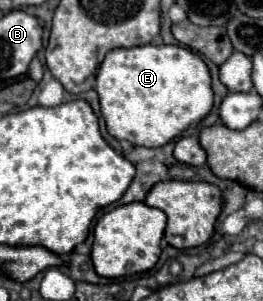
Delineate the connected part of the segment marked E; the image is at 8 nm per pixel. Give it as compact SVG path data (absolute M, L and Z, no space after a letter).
M146 44L134 48L118 48L106 54L98 76L96 92L100 98L102 116L106 120L106 130L118 140L130 140L136 146L164 146L178 138L188 126L198 124L208 116L214 104L212 78L204 60L186 46L166 46L166 44Z

